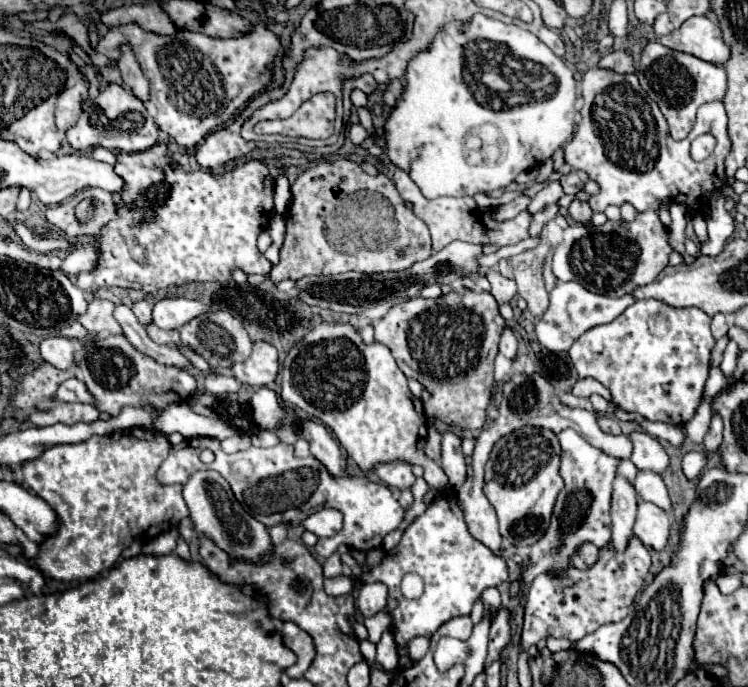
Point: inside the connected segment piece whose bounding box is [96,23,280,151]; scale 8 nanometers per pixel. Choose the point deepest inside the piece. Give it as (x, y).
(193, 77)

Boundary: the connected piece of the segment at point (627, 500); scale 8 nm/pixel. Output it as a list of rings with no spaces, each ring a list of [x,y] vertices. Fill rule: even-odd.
[[[616,475],[612,489],[612,547],[616,551],[624,551],[628,539],[632,537],[636,503],[638,503],[638,493],[634,485],[628,479]]]

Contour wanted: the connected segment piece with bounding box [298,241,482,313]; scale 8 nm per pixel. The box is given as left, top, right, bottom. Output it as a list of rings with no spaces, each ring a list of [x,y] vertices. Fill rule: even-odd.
[[[452,241],[442,251],[432,253],[430,259],[414,263],[410,269],[396,271],[396,273],[364,275],[364,273],[350,271],[350,273],[340,273],[340,275],[332,275],[332,277],[310,275],[310,277],[304,277],[298,281],[298,291],[300,291],[298,297],[308,305],[318,305],[318,307],[332,309],[338,313],[358,313],[358,311],[364,311],[366,307],[374,305],[380,299],[388,299],[390,295],[396,295],[400,299],[410,299],[410,297],[416,297],[424,285],[432,285],[432,283],[444,285],[444,283],[452,283],[458,277],[476,273],[478,271],[478,263],[476,263],[478,253],[482,253],[480,245]]]

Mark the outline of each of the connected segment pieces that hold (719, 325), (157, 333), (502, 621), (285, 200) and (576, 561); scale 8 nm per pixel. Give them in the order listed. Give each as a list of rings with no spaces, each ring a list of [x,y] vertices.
[[[724,315],[712,317],[712,335],[714,335],[714,339],[726,337],[726,333],[728,333],[728,321],[726,321],[726,317]]]
[[[154,323],[144,325],[144,329],[146,329],[148,337],[150,337],[152,341],[160,343],[160,345],[180,345],[180,333],[178,333],[176,329],[168,329],[168,331],[164,331],[164,329],[156,327]]]
[[[500,609],[496,611],[496,617],[490,625],[490,643],[488,643],[488,657],[486,657],[486,667],[500,657],[500,651],[506,647],[510,641],[510,611]]]
[[[286,173],[276,175],[276,189],[274,189],[274,211],[276,213],[286,213],[290,205],[290,183]]]
[[[582,543],[576,553],[572,555],[572,565],[574,567],[580,567],[580,569],[586,569],[590,567],[594,561],[598,559],[598,547],[594,543]]]

